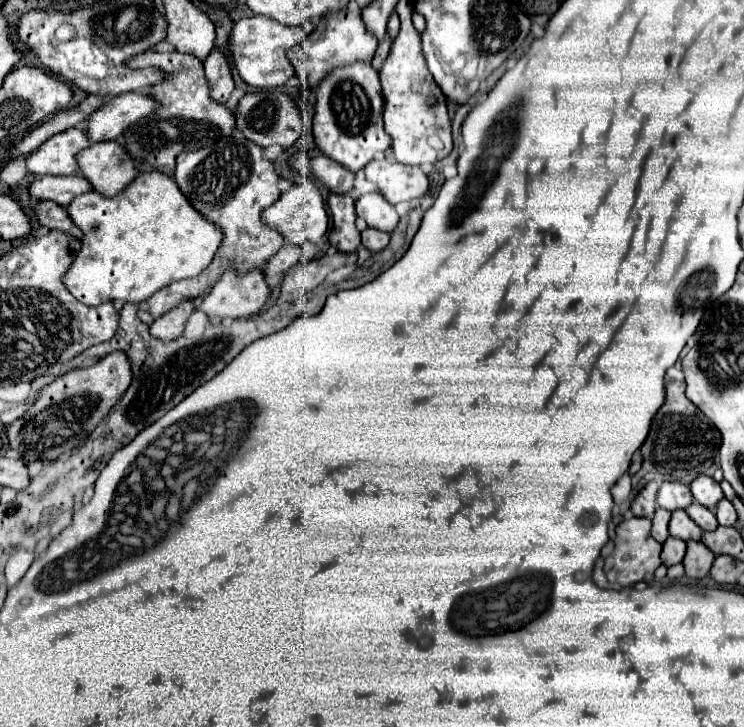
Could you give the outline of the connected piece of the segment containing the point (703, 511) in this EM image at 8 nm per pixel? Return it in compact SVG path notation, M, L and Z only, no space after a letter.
M694 501L690 507L686 507L686 511L688 511L688 515L692 515L694 523L700 525L704 531L714 531L718 527L718 521L716 521L714 513L710 509L706 509L704 505Z

